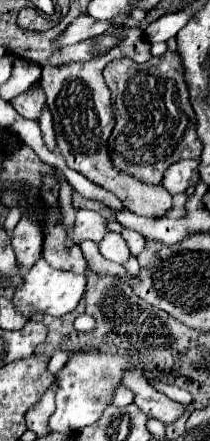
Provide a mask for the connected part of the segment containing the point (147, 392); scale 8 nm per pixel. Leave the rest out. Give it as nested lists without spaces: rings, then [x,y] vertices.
[[[125,373],[123,377],[125,387],[129,387],[135,393],[135,405],[149,417],[159,419],[161,423],[169,425],[175,423],[179,417],[185,415],[189,405],[175,403],[163,393],[155,391],[151,383],[145,377],[139,377],[139,373]]]

